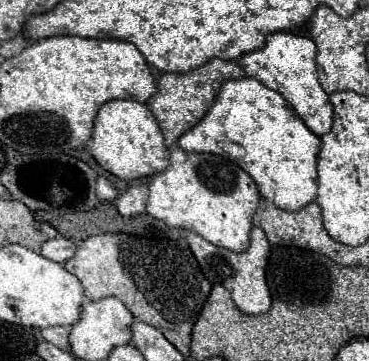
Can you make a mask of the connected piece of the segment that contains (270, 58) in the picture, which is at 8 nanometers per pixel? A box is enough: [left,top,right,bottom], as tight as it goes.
[238,31,334,137]

